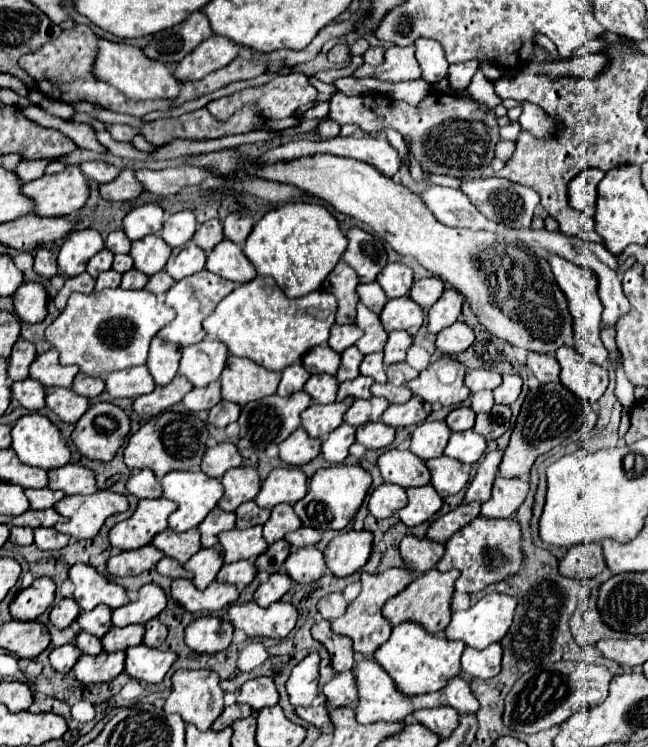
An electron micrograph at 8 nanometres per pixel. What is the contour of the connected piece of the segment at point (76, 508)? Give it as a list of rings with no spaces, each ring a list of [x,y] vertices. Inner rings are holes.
[[[98,490],[90,496],[64,496],[54,508],[68,518],[68,522],[54,526],[58,532],[72,538],[92,538],[108,516],[128,510],[128,498],[110,490]]]

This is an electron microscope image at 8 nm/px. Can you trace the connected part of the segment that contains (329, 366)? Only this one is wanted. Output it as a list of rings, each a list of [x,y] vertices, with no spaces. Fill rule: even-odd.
[[[328,344],[316,346],[302,358],[302,364],[310,374],[332,374],[334,376],[340,366],[340,354],[334,352]]]

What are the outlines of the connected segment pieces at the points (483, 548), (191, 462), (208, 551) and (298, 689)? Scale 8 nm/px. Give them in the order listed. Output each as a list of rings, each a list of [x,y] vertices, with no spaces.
[[[478,516],[472,520],[472,524],[464,526],[460,532],[456,532],[446,542],[446,552],[436,564],[440,572],[446,570],[460,570],[460,578],[456,580],[454,588],[458,592],[480,592],[484,586],[506,580],[508,576],[516,574],[520,568],[524,568],[524,554],[520,550],[520,524],[514,518],[502,518],[502,520],[488,520]]]
[[[168,410],[148,420],[136,434],[130,436],[128,446],[124,448],[124,464],[130,470],[150,468],[158,480],[172,470],[200,470],[200,460],[206,452],[206,440],[208,428],[196,414]]]
[[[212,546],[212,548],[202,548],[198,554],[194,554],[184,568],[194,572],[194,584],[196,588],[204,590],[210,582],[216,580],[218,570],[222,568],[224,558],[222,558],[222,548],[220,546]]]
[[[310,652],[298,662],[286,682],[286,692],[294,706],[310,706],[318,694],[318,654]]]

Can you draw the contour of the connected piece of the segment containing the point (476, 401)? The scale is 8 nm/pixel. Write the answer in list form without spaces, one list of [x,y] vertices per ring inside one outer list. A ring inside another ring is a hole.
[[[480,390],[476,394],[472,394],[472,410],[474,412],[490,412],[490,408],[494,406],[494,398],[490,390]]]

